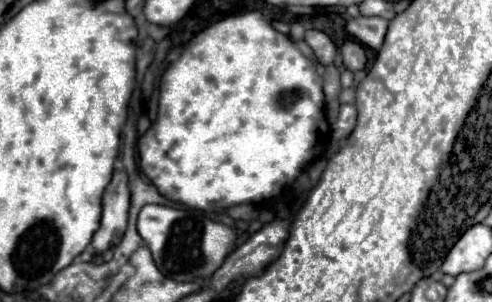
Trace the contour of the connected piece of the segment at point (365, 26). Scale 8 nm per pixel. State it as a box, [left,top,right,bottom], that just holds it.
[344,17,388,51]

